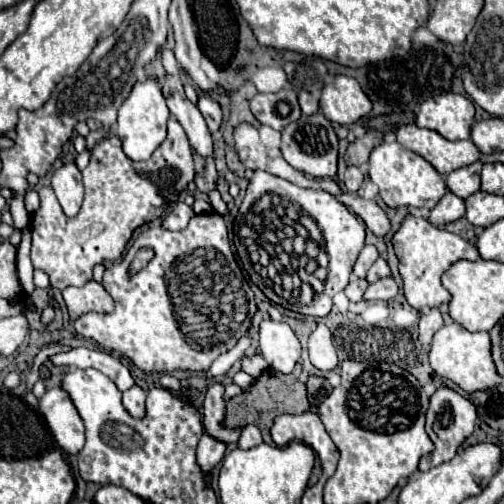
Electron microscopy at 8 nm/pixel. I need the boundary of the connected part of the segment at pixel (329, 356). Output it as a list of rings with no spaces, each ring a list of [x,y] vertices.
[[[319,324],[315,332],[309,336],[309,360],[319,370],[335,370],[337,368],[337,352],[333,346],[331,332],[325,324]]]

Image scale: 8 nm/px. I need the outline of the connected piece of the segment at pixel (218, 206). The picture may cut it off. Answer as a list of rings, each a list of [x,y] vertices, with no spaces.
[[[213,190],[213,192],[209,194],[209,198],[211,198],[211,206],[213,206],[213,210],[219,212],[219,214],[223,214],[223,218],[229,222],[229,210],[227,210],[227,204],[223,202],[221,194],[219,194],[217,190]]]

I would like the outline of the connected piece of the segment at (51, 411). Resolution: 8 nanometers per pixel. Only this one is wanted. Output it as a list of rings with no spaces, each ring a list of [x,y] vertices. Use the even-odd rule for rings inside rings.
[[[61,386],[47,390],[39,400],[39,410],[43,412],[57,444],[67,454],[77,454],[85,444],[85,434],[83,420],[79,418],[79,412],[75,410],[69,394]]]

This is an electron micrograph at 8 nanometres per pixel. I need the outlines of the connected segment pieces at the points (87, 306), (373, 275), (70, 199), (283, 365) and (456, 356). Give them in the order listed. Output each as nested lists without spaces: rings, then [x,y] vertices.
[[[95,280],[87,282],[83,288],[65,288],[63,290],[63,300],[67,304],[71,320],[77,320],[87,312],[109,314],[115,308],[113,298]]]
[[[377,258],[375,264],[373,264],[373,266],[369,268],[369,272],[367,272],[367,280],[369,280],[369,282],[377,282],[377,280],[383,278],[383,276],[389,276],[389,264],[387,264],[385,258]]]
[[[65,164],[63,168],[55,170],[51,186],[65,216],[69,218],[77,216],[83,202],[83,184],[81,184],[81,172],[75,168],[75,164]]]
[[[263,320],[259,326],[261,354],[267,364],[283,374],[293,372],[297,360],[301,358],[301,342],[285,322]]]
[[[457,322],[443,326],[435,332],[431,352],[429,352],[431,368],[443,376],[453,380],[461,390],[465,392],[477,392],[477,390],[489,390],[501,384],[501,376],[495,370],[495,362],[491,358],[491,338],[489,332],[469,332]]]

